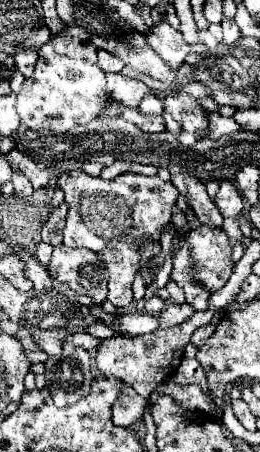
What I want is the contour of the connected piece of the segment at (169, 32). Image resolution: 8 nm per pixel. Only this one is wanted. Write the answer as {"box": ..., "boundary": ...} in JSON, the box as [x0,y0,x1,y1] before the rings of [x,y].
{"box":[147,22,201,68],"boundary":[[[161,22],[159,26],[151,28],[151,32],[147,36],[147,42],[173,68],[177,68],[189,54],[201,50],[197,46],[189,46],[183,40],[183,34],[179,30],[175,30],[173,26],[169,26],[167,22]]]}

